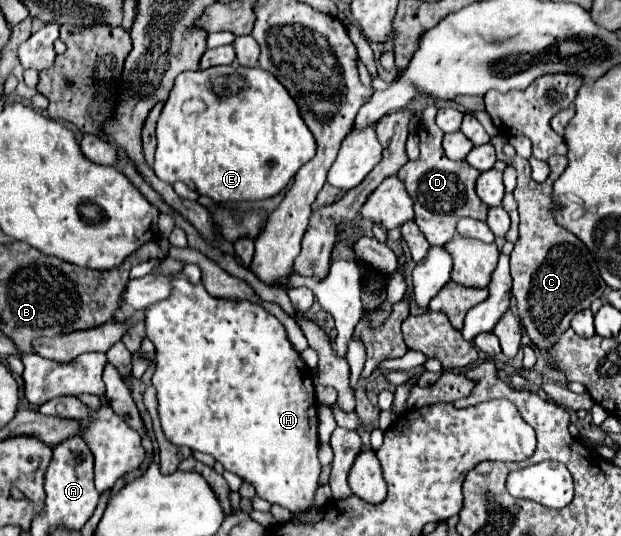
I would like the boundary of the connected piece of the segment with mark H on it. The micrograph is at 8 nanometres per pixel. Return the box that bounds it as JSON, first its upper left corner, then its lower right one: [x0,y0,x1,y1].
[146,276,320,514]

